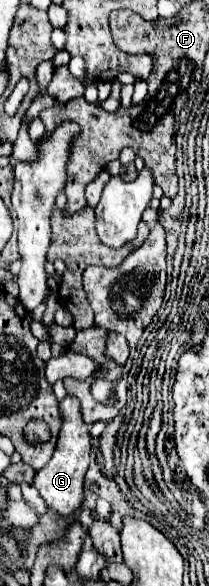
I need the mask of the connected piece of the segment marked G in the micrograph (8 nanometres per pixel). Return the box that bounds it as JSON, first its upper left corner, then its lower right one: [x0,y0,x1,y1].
[34,395,90,517]

